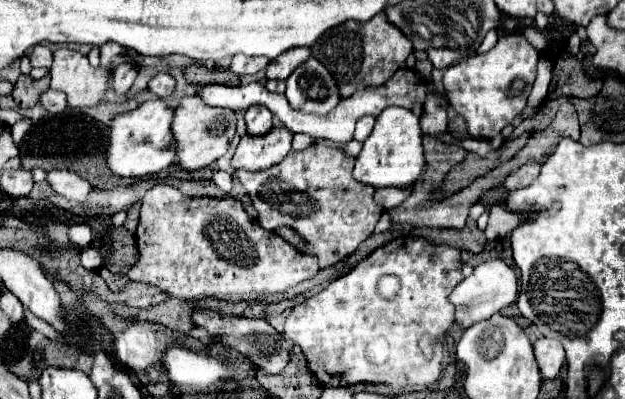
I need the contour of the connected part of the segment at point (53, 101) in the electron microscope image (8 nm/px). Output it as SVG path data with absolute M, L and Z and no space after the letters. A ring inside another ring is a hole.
M59 90L45 92L45 96L41 96L41 104L47 108L49 114L61 114L69 108L65 92L59 92Z

